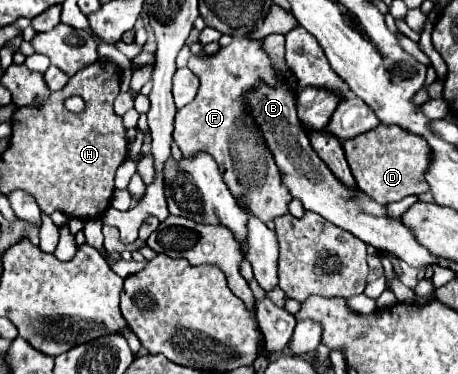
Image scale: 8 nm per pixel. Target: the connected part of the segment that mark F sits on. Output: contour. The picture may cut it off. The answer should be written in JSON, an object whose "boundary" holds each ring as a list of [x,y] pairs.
{"boundary":[[[243,37],[243,39],[235,39],[229,47],[223,47],[219,53],[211,55],[211,59],[209,59],[209,61],[203,61],[203,59],[199,59],[199,57],[195,57],[195,75],[199,77],[201,87],[199,87],[199,91],[197,91],[197,97],[195,97],[189,105],[185,105],[183,109],[179,109],[179,111],[177,111],[177,117],[175,117],[175,131],[173,131],[173,139],[175,139],[175,143],[179,145],[179,149],[183,151],[183,155],[195,155],[197,151],[211,153],[211,157],[215,157],[215,161],[219,163],[219,171],[223,173],[223,179],[227,181],[227,187],[231,189],[233,197],[237,197],[237,203],[239,203],[239,199],[245,199],[245,203],[249,205],[249,209],[251,209],[251,211],[253,211],[253,213],[255,213],[255,215],[257,215],[263,223],[269,223],[269,221],[273,221],[273,219],[275,219],[275,217],[279,217],[279,215],[285,215],[285,213],[287,213],[287,203],[289,203],[293,197],[291,197],[291,195],[289,195],[289,191],[281,185],[281,175],[279,175],[279,169],[277,169],[277,165],[275,165],[275,161],[273,161],[273,155],[271,155],[271,151],[267,149],[265,139],[263,139],[263,135],[261,135],[259,127],[253,123],[251,115],[247,113],[247,109],[245,109],[245,105],[243,105],[243,101],[241,101],[241,95],[245,93],[245,89],[249,89],[251,85],[255,85],[259,77],[261,77],[265,83],[275,85],[275,71],[271,69],[271,61],[269,61],[269,57],[263,53],[263,49],[261,49],[259,41],[253,41],[253,39]]]}

